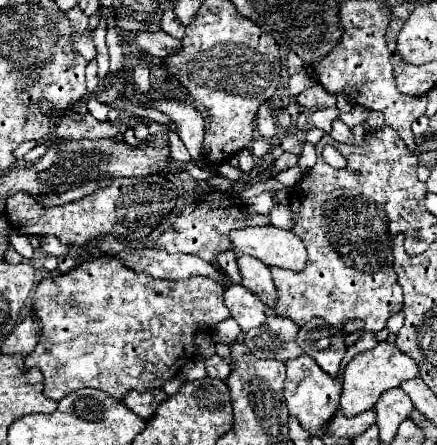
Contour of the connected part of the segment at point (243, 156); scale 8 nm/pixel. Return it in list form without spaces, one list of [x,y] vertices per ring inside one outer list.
[[[243,149],[236,154],[239,162],[239,167],[244,173],[250,173],[255,167],[255,161],[252,157],[252,153],[248,149]]]

